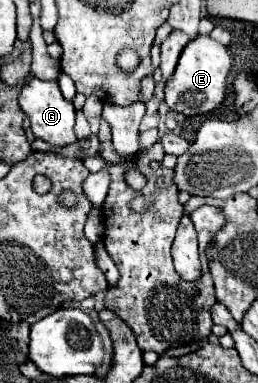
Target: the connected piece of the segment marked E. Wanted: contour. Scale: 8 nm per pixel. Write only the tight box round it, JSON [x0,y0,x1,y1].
[165,36,233,116]

